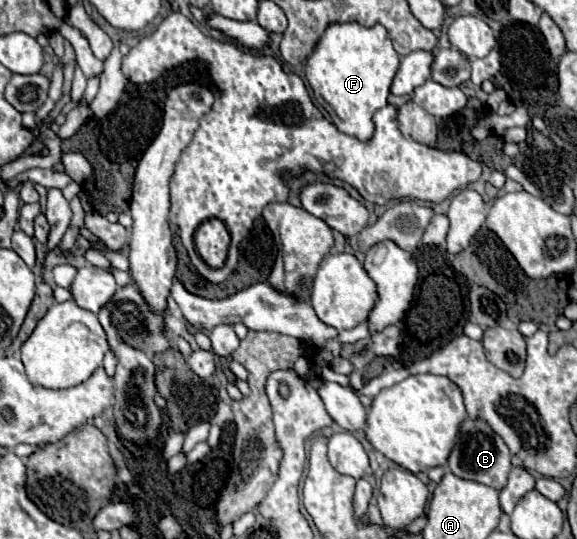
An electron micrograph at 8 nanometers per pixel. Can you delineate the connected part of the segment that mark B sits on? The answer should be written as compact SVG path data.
M466 417L462 421L462 425L460 425L456 445L454 445L454 449L452 449L450 457L448 457L448 469L456 477L478 481L478 483L490 485L490 487L500 491L504 487L506 479L508 479L510 467L512 467L510 465L510 451L506 447L506 443L502 441L502 437L496 435L486 421Z

